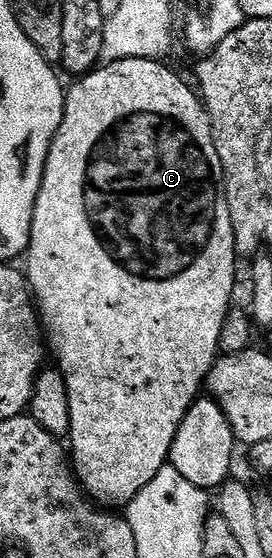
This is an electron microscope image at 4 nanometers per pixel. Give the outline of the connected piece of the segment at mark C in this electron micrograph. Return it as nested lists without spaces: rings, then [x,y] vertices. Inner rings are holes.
[[[134,57],[133,59],[125,59],[124,61],[103,63],[92,69],[90,73],[80,76],[78,80],[76,80],[79,82],[77,82],[72,89],[70,86],[70,88],[66,90],[61,127],[55,132],[55,138],[53,139],[51,150],[47,156],[47,162],[45,163],[45,171],[41,179],[41,191],[37,195],[37,203],[33,211],[31,242],[27,245],[25,254],[25,262],[27,261],[27,265],[25,264],[27,284],[31,286],[31,292],[34,296],[35,304],[41,318],[41,324],[45,330],[45,337],[49,342],[50,352],[51,349],[55,352],[55,357],[59,360],[56,361],[57,367],[65,379],[65,387],[69,387],[69,419],[71,420],[69,457],[73,462],[75,476],[78,477],[79,484],[83,486],[87,496],[103,507],[127,506],[130,501],[135,498],[137,491],[141,491],[141,487],[145,487],[145,483],[153,483],[157,471],[161,471],[161,467],[168,464],[171,448],[173,447],[173,439],[177,435],[177,431],[181,427],[181,423],[185,419],[189,407],[193,407],[193,403],[198,401],[201,394],[204,392],[207,377],[211,374],[211,369],[221,356],[219,352],[221,326],[225,324],[225,315],[228,309],[232,308],[233,301],[231,301],[231,296],[235,293],[235,260],[237,260],[237,254],[235,252],[235,228],[233,227],[231,216],[229,215],[227,192],[223,186],[221,155],[217,155],[217,147],[215,146],[213,135],[211,134],[211,121],[207,117],[207,109],[203,105],[198,92],[196,92],[192,86],[190,89],[173,70],[166,69],[163,64],[164,62],[162,60],[152,59],[150,57]]]

